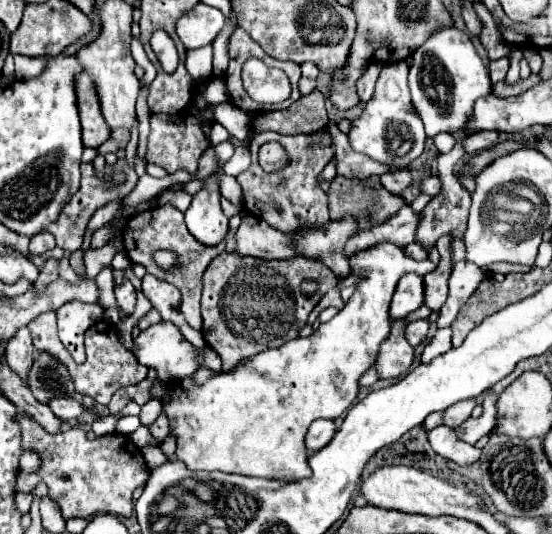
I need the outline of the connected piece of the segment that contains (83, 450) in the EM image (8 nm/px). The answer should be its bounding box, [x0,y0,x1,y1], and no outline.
[16,410,150,518]

